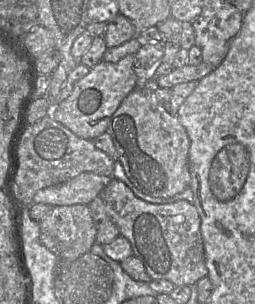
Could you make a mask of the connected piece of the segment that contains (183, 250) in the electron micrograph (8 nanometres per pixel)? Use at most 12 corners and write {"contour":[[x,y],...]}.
{"contour":[[99,195],[151,280],[208,275],[194,204]]}

